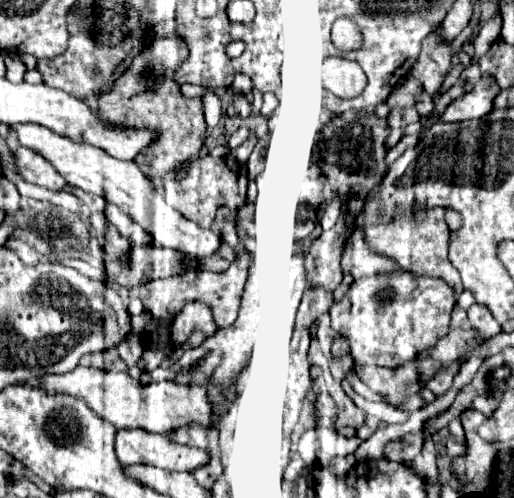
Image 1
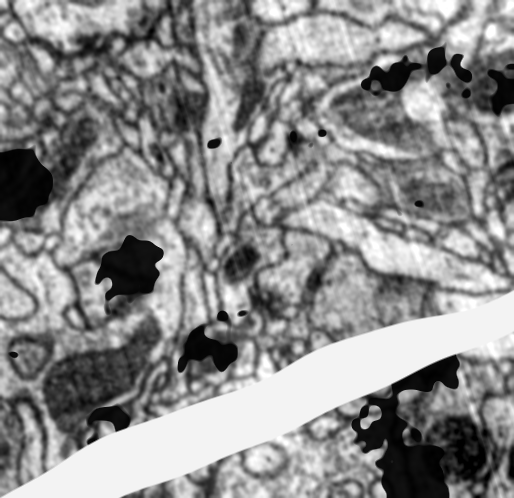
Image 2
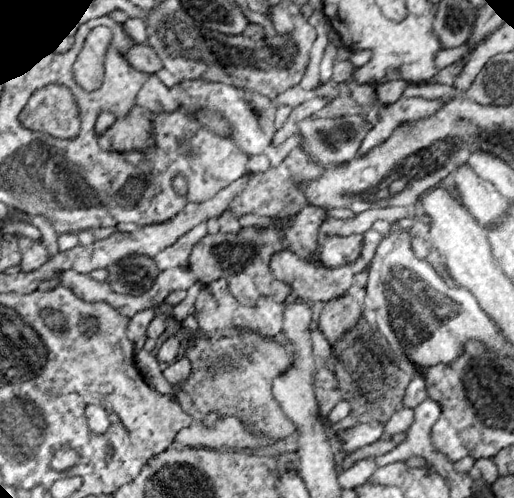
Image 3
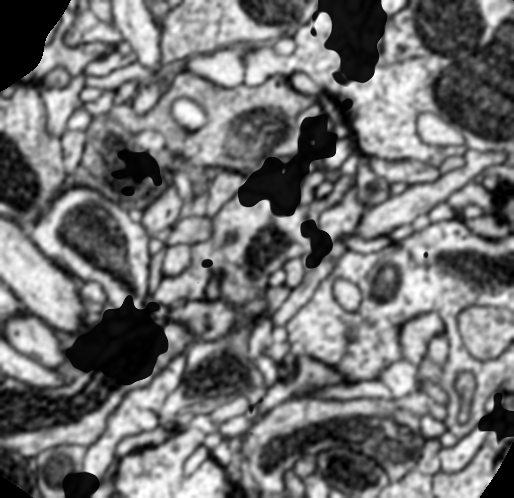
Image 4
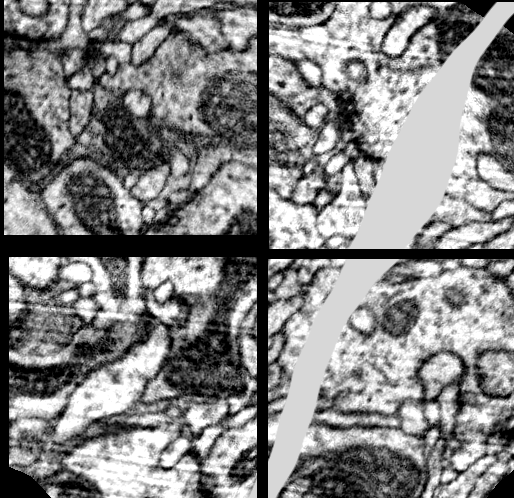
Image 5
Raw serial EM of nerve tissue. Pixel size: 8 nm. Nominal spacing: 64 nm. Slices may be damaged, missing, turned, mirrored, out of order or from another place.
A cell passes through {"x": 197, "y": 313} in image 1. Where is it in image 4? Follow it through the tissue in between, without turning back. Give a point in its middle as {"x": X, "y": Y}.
{"x": 177, "y": 261}

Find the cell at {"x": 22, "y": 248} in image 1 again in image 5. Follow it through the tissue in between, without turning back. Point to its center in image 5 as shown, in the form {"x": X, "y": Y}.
{"x": 81, "y": 104}

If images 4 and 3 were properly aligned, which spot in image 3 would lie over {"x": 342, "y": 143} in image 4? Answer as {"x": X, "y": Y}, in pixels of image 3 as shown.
{"x": 149, "y": 332}

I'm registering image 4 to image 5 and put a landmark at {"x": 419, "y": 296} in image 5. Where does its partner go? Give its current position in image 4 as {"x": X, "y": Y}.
{"x": 394, "y": 261}

